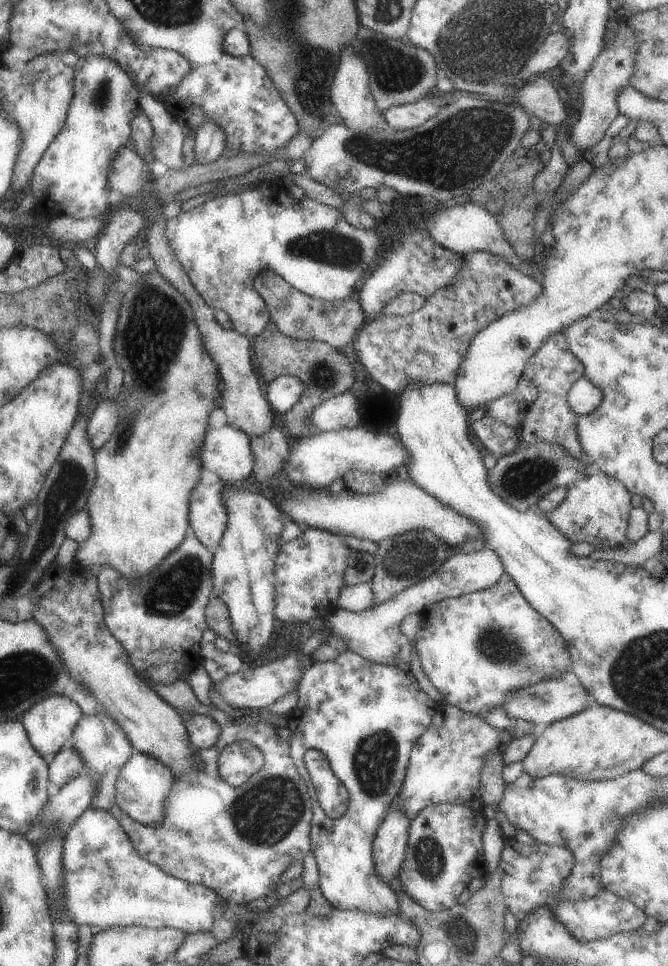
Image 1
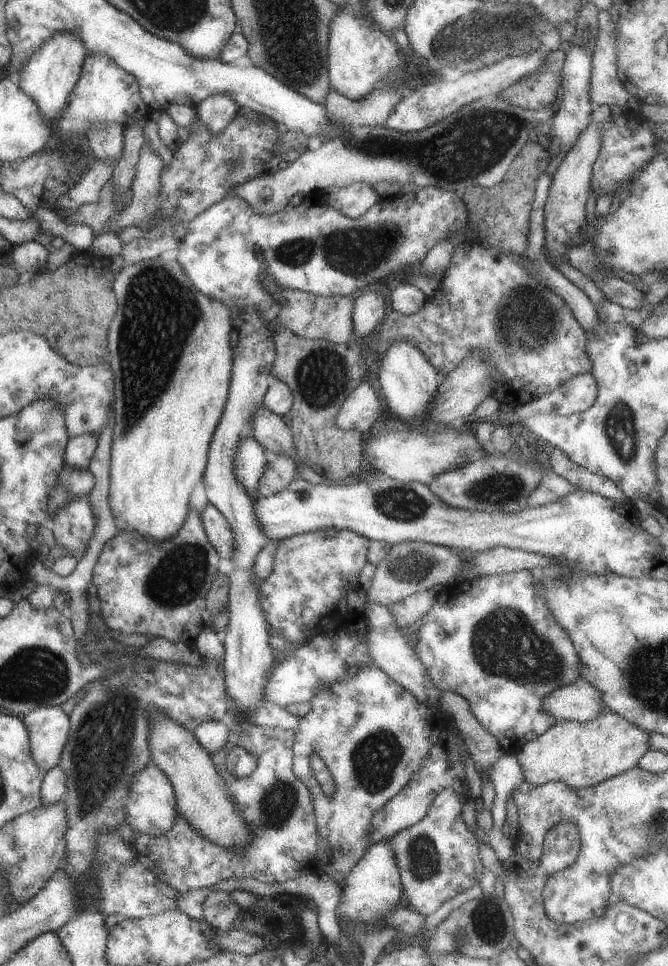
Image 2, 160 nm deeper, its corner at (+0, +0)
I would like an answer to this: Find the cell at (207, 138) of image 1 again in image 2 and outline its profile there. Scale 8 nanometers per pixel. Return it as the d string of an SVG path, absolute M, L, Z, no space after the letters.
M215 94L203 100L195 110L197 122L201 122L211 136L219 136L236 116L239 107L229 96Z

